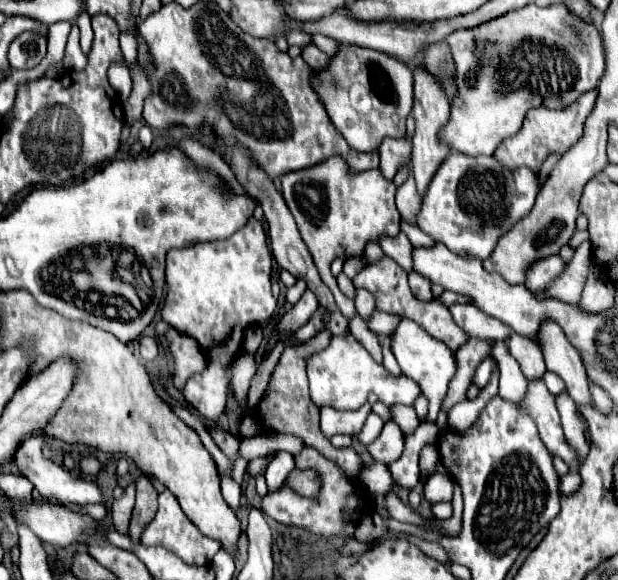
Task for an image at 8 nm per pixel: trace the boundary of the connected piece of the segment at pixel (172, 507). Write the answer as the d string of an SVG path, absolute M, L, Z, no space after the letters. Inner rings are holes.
M164 490L158 498L158 512L156 516L146 524L140 540L146 544L146 546L154 546L154 544L164 544L168 546L170 550L176 550L176 554L180 554L180 558L186 558L188 564L210 564L212 562L212 556L220 550L220 544L202 536L200 530L188 520L188 516L182 512L176 496L172 496L170 490Z

